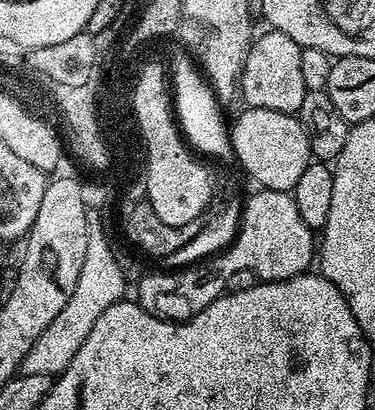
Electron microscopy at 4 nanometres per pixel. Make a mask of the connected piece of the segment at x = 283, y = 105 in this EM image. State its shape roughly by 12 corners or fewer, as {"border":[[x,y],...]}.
{"border":[[285,32],[252,41],[242,101],[298,115],[308,92],[301,52]]}

